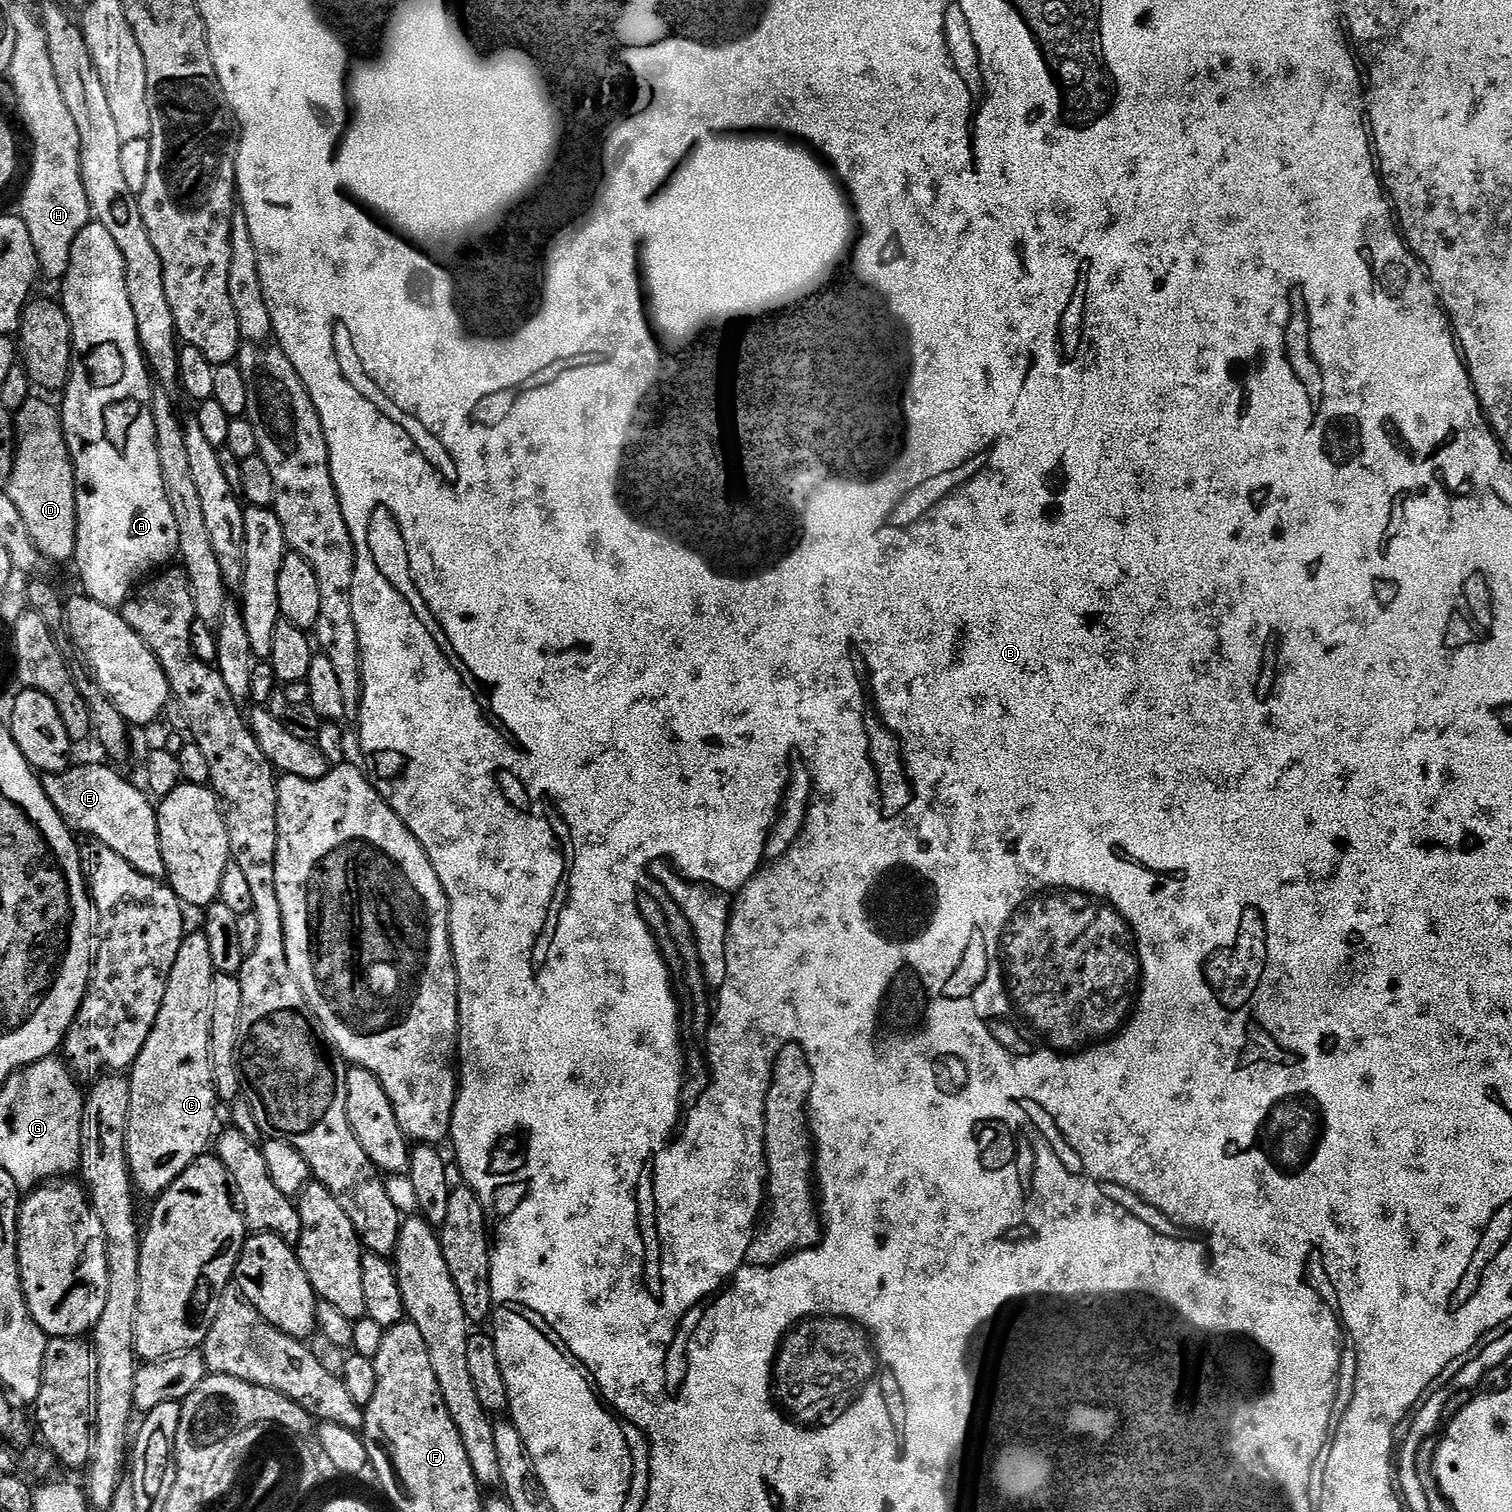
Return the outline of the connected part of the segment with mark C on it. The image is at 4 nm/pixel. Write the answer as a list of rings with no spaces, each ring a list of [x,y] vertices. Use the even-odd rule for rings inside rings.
[[[196,930],[196,932],[189,931],[185,935],[182,946],[178,950],[178,958],[174,958],[174,966],[170,970],[170,978],[168,979],[168,985],[166,986],[166,998],[162,998],[162,1010],[158,1010],[158,1018],[154,1022],[154,1026],[150,1030],[150,1038],[146,1038],[146,1046],[142,1046],[142,1054],[138,1054],[138,1058],[133,1062],[130,1075],[128,1076],[128,1085],[130,1086],[130,1108],[128,1110],[128,1125],[126,1126],[124,1146],[126,1148],[126,1154],[128,1155],[128,1171],[132,1174],[132,1182],[135,1191],[139,1193],[141,1197],[149,1196],[149,1198],[155,1198],[164,1192],[174,1182],[174,1178],[178,1178],[178,1174],[182,1174],[182,1170],[186,1170],[186,1166],[190,1166],[198,1159],[199,1156],[205,1155],[209,1151],[210,1145],[214,1140],[214,1132],[212,1136],[212,1127],[216,1124],[216,1104],[218,1105],[218,1097],[216,1094],[216,1085],[212,1083],[212,979],[218,975],[214,962],[210,958],[210,944],[204,937],[203,931]]]

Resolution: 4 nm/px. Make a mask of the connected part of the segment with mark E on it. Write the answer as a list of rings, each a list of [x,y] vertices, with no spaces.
[[[84,764],[81,768],[69,766],[65,772],[45,775],[42,783],[50,802],[73,833],[81,837],[93,836],[93,841],[105,844],[114,854],[126,858],[143,876],[160,878],[165,875],[156,808],[143,791],[140,793],[118,773],[100,764]]]

